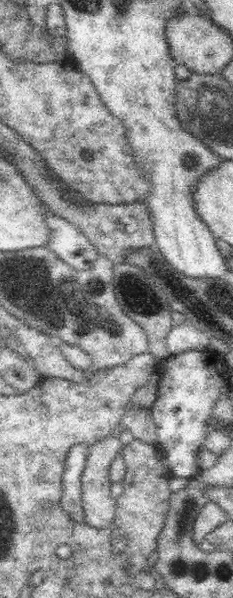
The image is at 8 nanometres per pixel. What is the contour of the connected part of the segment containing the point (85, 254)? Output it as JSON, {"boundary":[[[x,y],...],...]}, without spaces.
{"boundary":[[[46,208],[46,226],[52,230],[46,246],[54,250],[56,256],[60,256],[66,264],[70,264],[76,270],[88,270],[94,266],[100,252],[88,240],[86,234],[80,234],[74,226],[70,226],[66,220],[56,216],[48,208]]]}

